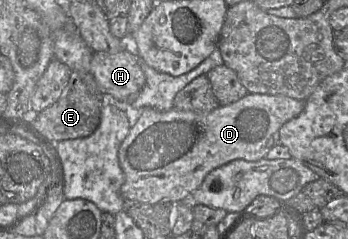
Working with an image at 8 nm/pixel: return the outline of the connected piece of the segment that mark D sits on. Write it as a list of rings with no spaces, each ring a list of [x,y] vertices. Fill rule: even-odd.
[[[247,93],[240,100],[220,105],[209,113],[143,108],[118,151],[125,175],[121,195],[127,203],[189,201],[210,171],[237,159],[266,158],[271,148],[279,144],[281,126],[298,116],[304,107],[305,100]]]

